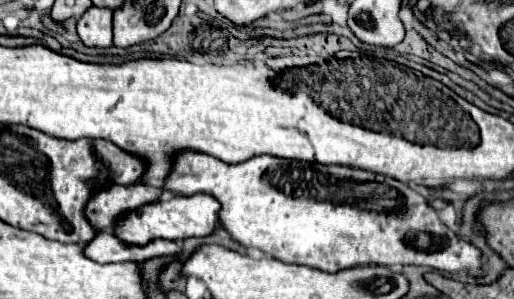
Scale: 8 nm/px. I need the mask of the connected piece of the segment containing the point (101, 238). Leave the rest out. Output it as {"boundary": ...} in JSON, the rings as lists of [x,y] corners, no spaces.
{"boundary":[[[97,231],[95,239],[85,245],[85,255],[97,263],[145,261],[161,255],[177,255],[181,249],[175,241],[149,241],[149,245],[125,245],[113,233]]]}

